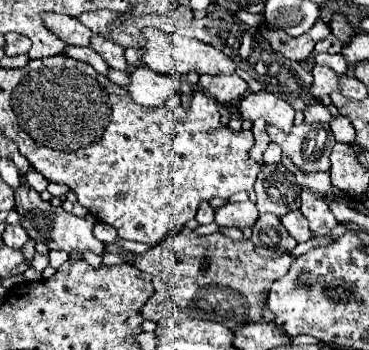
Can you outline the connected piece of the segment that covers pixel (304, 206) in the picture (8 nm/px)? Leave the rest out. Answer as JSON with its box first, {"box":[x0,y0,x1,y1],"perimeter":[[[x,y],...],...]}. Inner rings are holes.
{"box":[301,189,339,237],"perimeter":[[[303,189],[301,193],[301,213],[307,217],[313,237],[329,237],[331,229],[339,225],[329,209],[329,203],[309,189]]]}

